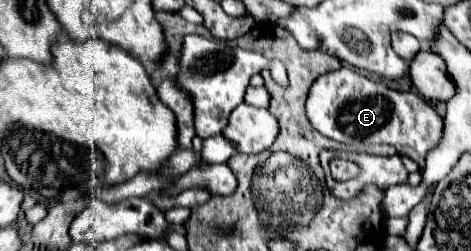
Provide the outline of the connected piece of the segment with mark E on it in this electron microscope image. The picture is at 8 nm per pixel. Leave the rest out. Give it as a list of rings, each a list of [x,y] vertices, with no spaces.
[[[350,66],[328,72],[312,84],[306,100],[306,116],[320,134],[336,142],[390,144],[400,156],[414,160],[420,172],[424,172],[424,156],[440,144],[440,136],[444,134],[444,118],[422,96],[392,90],[382,82],[354,72]]]

